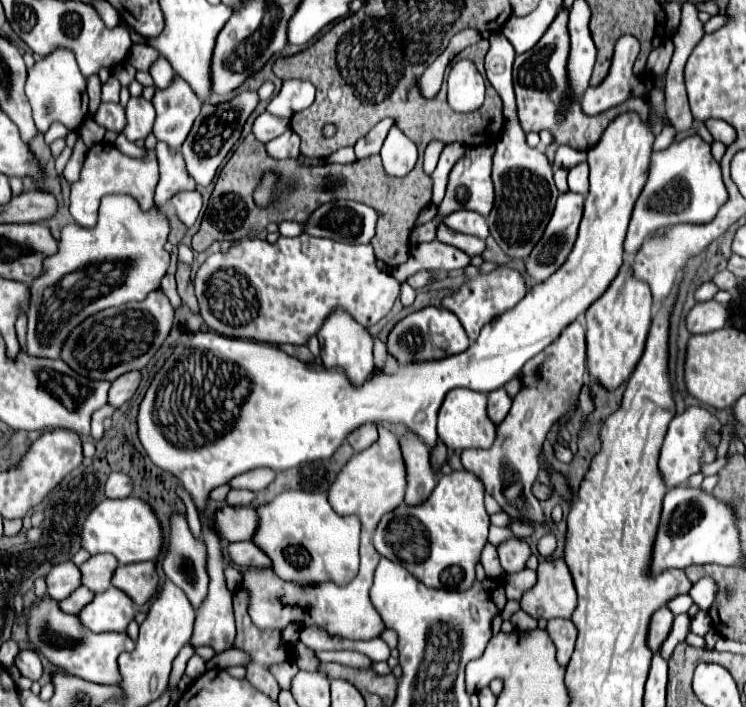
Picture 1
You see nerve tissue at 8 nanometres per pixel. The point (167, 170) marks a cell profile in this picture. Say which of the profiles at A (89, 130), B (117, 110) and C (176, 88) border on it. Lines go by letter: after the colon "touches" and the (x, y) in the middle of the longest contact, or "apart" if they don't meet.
A: apart
B: apart
C: touches (168, 146)

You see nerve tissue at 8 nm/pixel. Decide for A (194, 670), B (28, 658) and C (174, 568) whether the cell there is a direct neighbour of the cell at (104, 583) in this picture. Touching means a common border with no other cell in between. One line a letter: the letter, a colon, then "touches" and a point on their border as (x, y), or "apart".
A: apart
B: apart
C: apart

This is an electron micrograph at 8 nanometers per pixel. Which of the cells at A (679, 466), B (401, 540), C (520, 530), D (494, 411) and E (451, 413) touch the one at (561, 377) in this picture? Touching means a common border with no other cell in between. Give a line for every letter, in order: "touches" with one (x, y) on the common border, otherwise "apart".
A: apart
B: touches (477, 476)
C: touches (525, 521)
D: touches (507, 411)
E: touches (484, 448)

